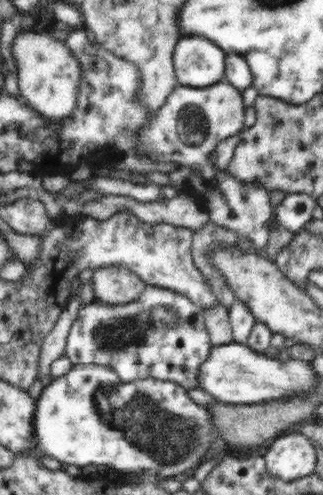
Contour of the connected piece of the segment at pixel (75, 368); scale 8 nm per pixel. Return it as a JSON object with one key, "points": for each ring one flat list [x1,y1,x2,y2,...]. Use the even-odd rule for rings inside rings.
{"points":[[74,364,67,374,55,377,45,385,35,400,32,422,35,447,60,463,75,464,80,468,97,464,102,469,111,468,119,473,153,471,165,479,184,478,205,460,205,454,217,440,215,434,211,434,212,418,208,418,205,406,195,403,187,391,173,381,147,377,123,382,108,366],[185,418,195,418,195,426,191,428]]}

